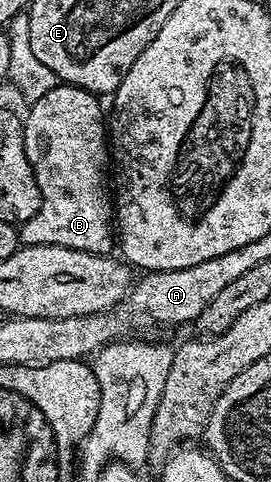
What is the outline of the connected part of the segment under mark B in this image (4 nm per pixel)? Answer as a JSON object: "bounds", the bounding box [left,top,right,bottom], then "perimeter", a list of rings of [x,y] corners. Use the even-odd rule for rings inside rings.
{"bounds":[20,84,116,252],"perimeter":[[[59,84],[54,86],[48,92],[44,92],[44,96],[40,96],[36,101],[29,103],[30,111],[24,114],[24,152],[28,156],[28,164],[34,170],[34,179],[42,192],[42,203],[36,212],[36,216],[29,218],[27,222],[21,223],[20,226],[20,242],[22,246],[63,246],[64,248],[72,248],[73,250],[89,250],[91,252],[110,252],[116,246],[116,230],[112,225],[112,219],[115,217],[116,211],[112,201],[112,190],[108,185],[108,122],[102,118],[102,106],[99,95],[93,94],[90,90],[85,90],[79,86],[68,86]]]}

